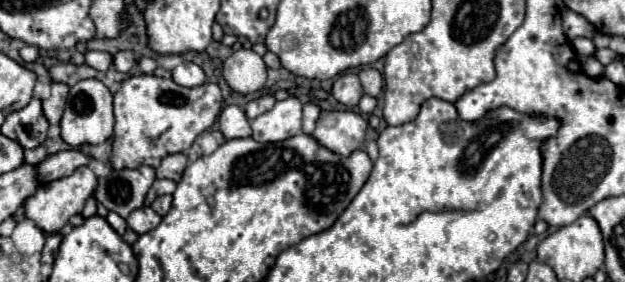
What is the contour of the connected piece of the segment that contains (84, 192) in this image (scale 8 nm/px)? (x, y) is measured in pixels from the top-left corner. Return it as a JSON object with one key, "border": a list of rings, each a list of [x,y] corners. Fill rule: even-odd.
{"border":[[[79,166],[71,176],[43,184],[37,188],[37,194],[29,196],[23,204],[25,218],[29,218],[35,226],[39,226],[45,234],[57,234],[69,222],[73,214],[79,214],[85,206],[85,200],[95,192],[97,176],[89,166]]]}

